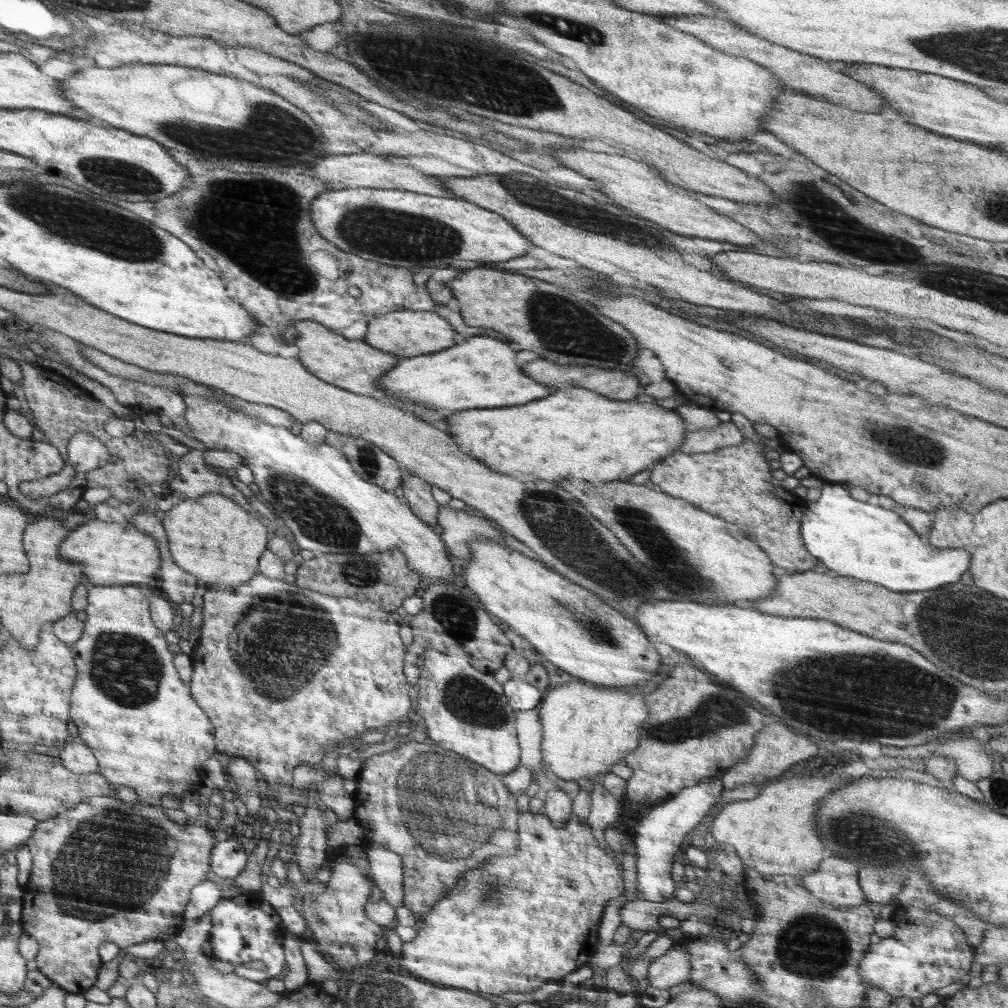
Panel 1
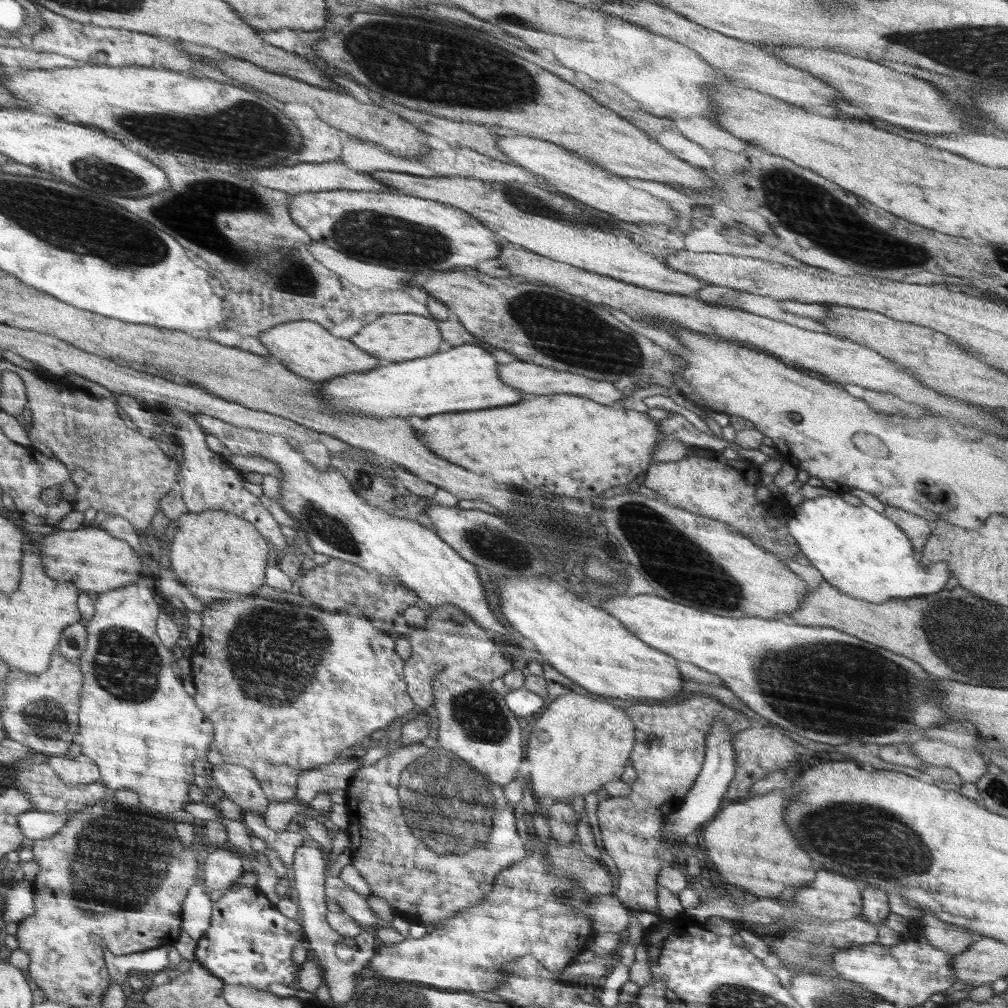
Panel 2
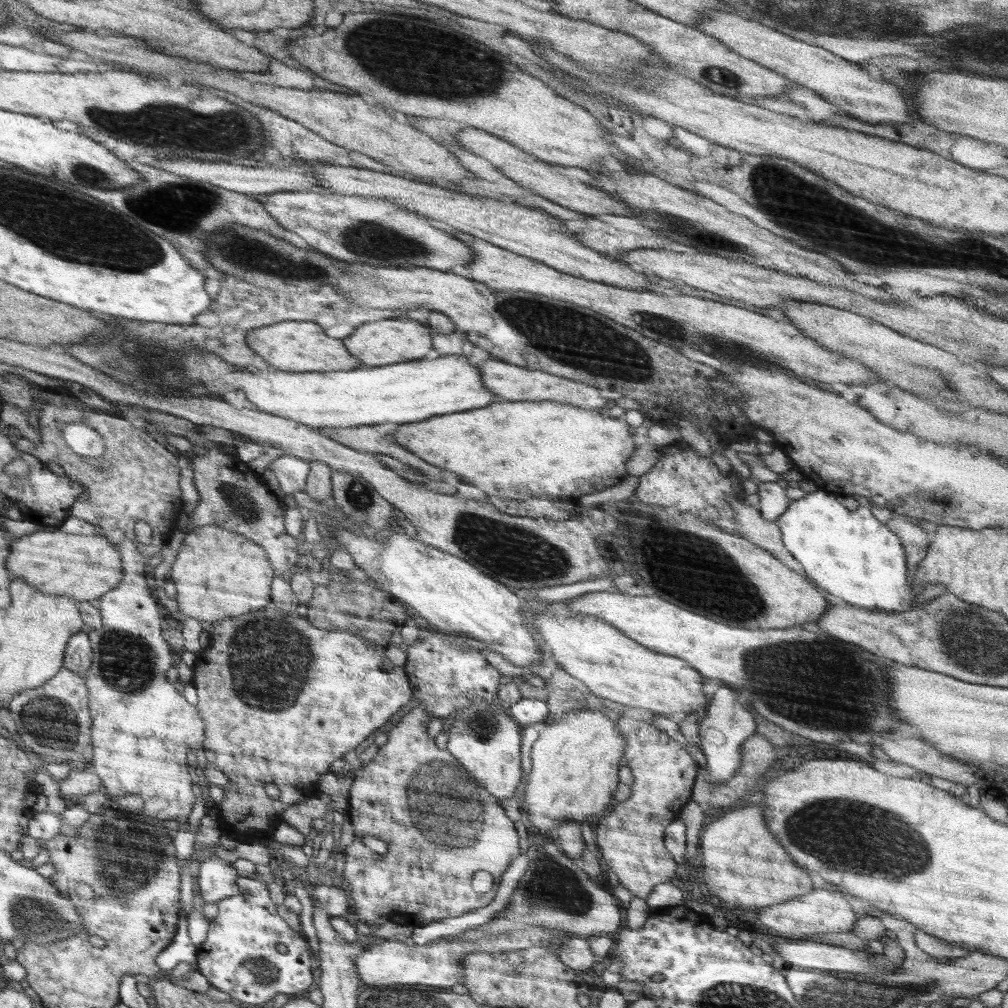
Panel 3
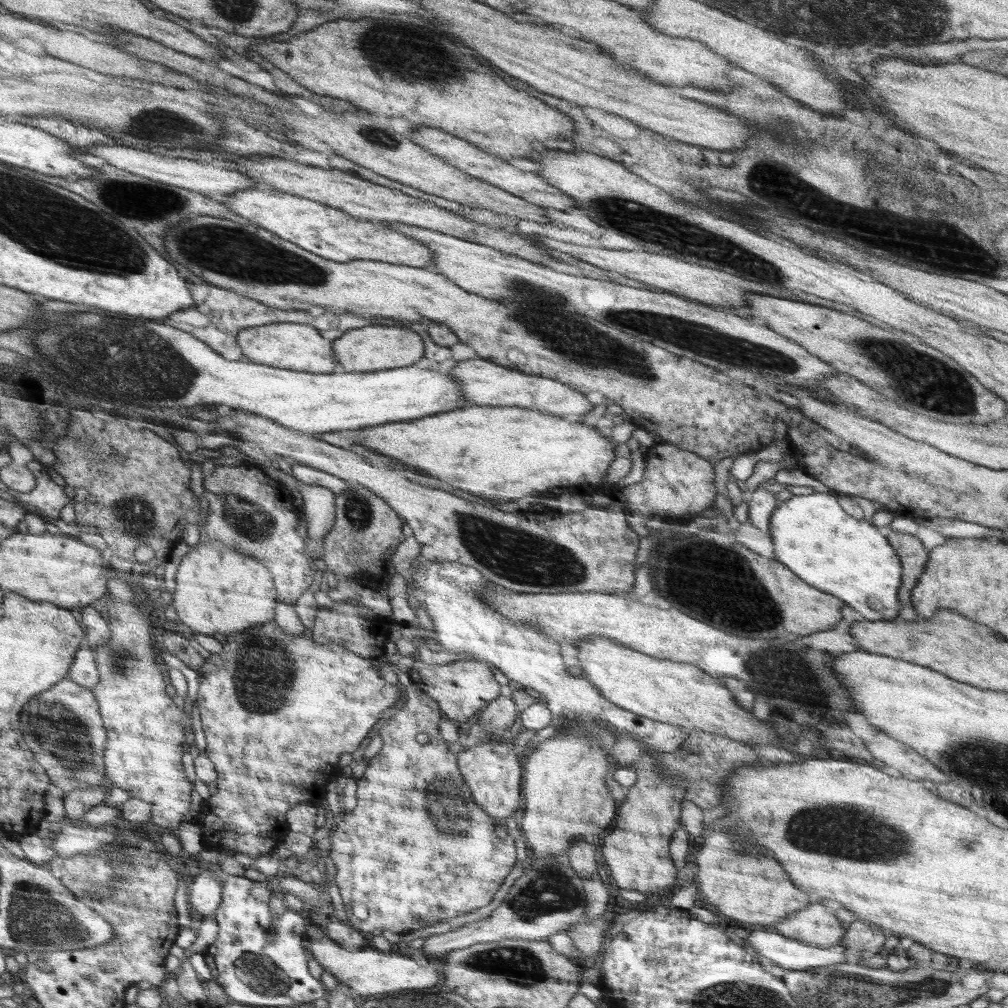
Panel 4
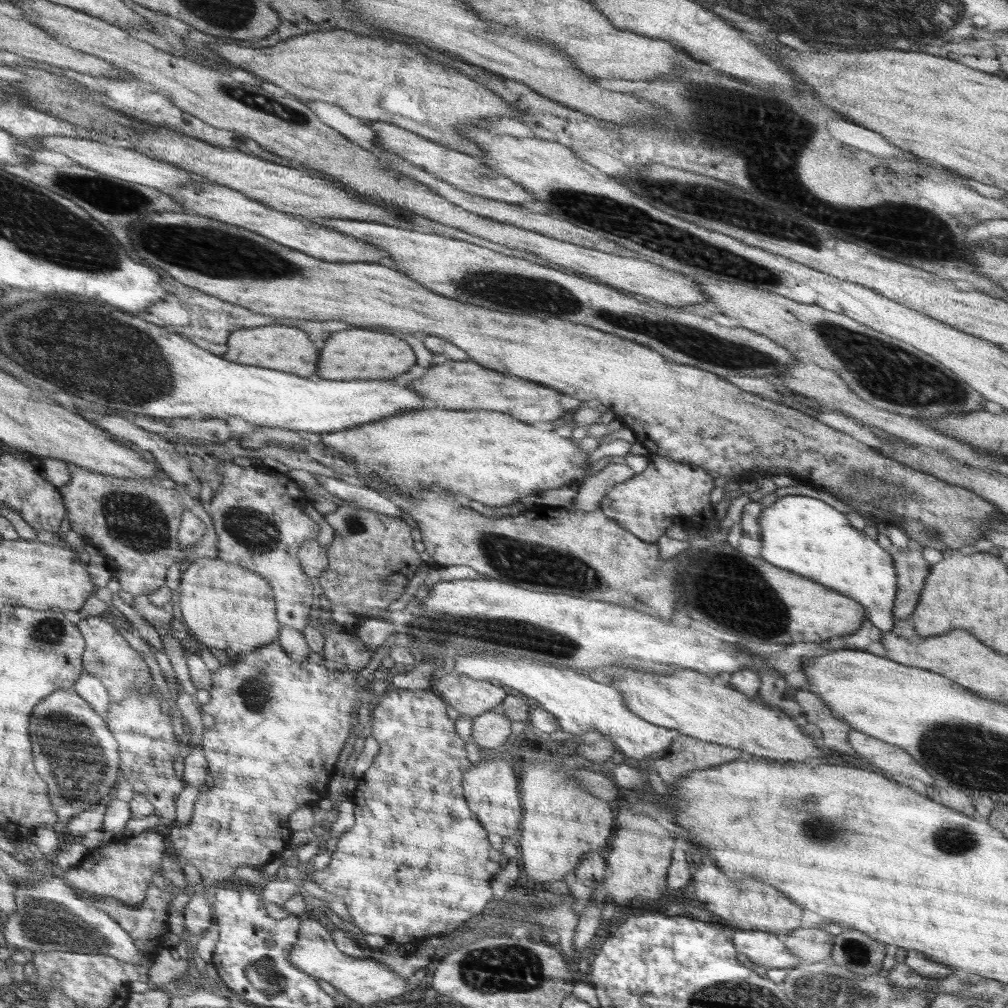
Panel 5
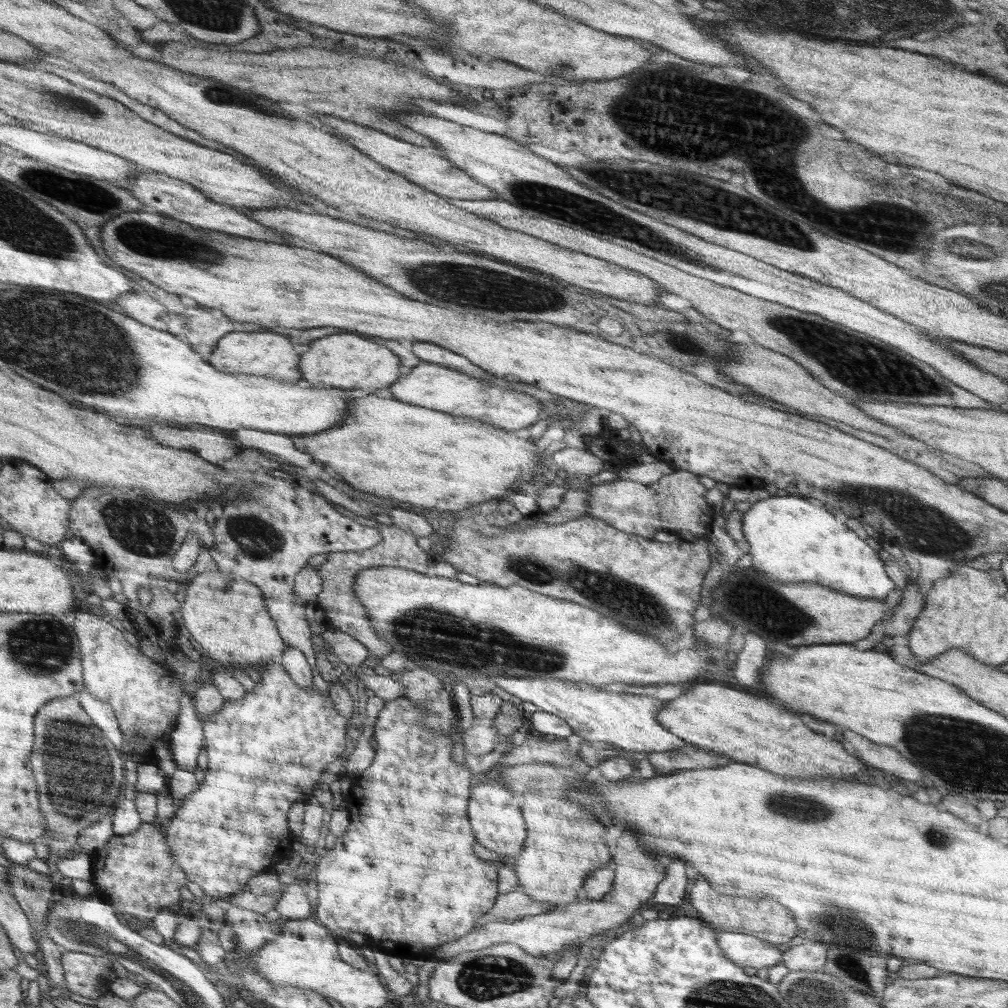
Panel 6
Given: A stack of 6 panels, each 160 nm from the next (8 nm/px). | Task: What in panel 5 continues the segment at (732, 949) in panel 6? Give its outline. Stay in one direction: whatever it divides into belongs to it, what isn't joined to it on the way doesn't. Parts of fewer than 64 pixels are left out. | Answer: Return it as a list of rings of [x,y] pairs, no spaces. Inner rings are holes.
[[[736,930],[732,936],[732,944],[736,948],[736,952],[746,954],[752,962],[764,966],[764,968],[784,968],[784,960],[792,960],[792,958],[784,958],[784,952],[789,952],[784,946],[782,940],[778,940],[776,934],[768,934],[768,932],[750,932],[750,930]]]

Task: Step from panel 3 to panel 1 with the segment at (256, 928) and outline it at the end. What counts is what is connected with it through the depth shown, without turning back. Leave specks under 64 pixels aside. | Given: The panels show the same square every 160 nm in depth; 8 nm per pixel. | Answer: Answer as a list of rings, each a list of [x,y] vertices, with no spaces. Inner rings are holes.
[[[260,892],[240,893],[232,898],[220,898],[211,907],[212,929],[209,934],[211,954],[209,956],[231,962],[234,964],[236,976],[247,977],[261,983],[262,980],[280,978],[280,970],[284,972],[284,939],[288,930],[285,928],[283,919],[274,912],[271,904],[262,897]],[[260,960],[266,964],[266,970],[251,969],[243,964]]]

